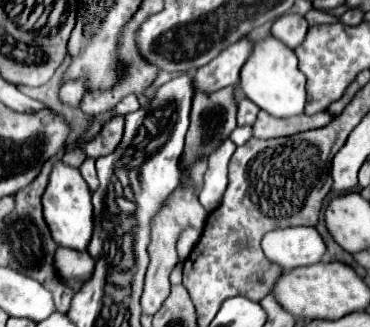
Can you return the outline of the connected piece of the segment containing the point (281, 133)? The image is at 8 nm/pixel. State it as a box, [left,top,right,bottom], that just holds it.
[254,111,332,139]

